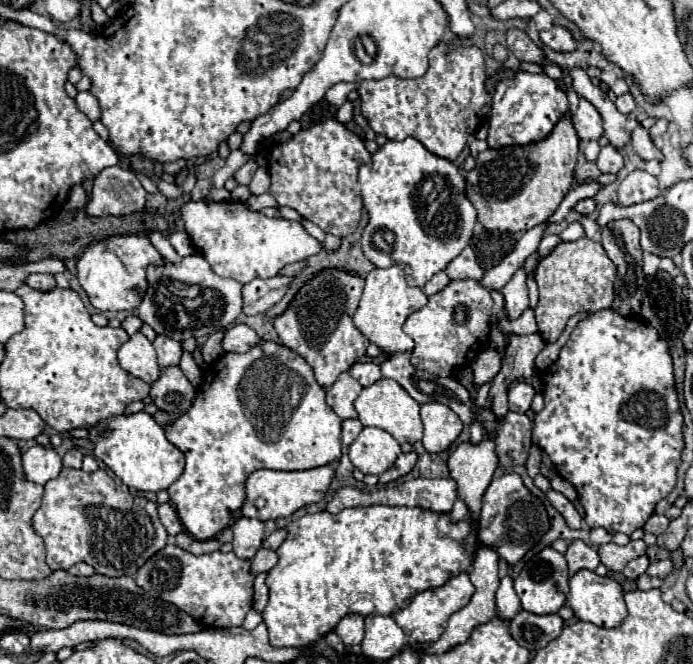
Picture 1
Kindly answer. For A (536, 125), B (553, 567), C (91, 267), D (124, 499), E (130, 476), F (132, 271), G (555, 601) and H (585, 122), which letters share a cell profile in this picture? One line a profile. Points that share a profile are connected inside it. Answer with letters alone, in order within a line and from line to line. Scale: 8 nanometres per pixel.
A
B G
C F
D
E
H

